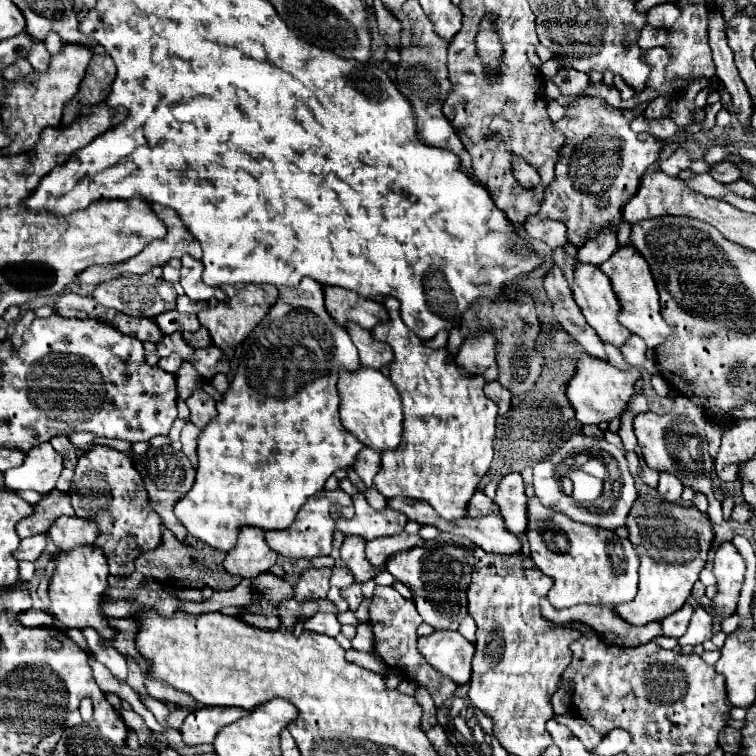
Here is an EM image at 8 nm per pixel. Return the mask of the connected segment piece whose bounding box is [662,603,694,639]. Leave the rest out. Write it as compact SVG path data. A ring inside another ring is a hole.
M686 603L686 605L684 605L682 609L678 609L676 613L664 617L664 619L662 619L664 635L666 635L666 637L676 637L676 639L682 637L682 635L686 633L686 625L688 625L692 613L694 613L694 607Z

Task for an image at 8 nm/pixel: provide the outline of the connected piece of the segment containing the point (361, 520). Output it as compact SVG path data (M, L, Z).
M362 493L352 495L352 501L354 501L356 515L352 519L339 516L335 520L336 531L340 531L346 537L358 535L364 541L372 541L378 537L392 537L392 535L398 535L408 521L402 513L396 513L392 509L374 511Z

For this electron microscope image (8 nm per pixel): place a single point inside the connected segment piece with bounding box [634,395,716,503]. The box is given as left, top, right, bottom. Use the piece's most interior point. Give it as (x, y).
(678, 445)

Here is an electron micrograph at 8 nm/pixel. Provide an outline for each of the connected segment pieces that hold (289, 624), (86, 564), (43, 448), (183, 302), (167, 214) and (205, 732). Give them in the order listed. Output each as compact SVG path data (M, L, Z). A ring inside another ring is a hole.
M288 599L280 605L281 625L286 630L293 631L296 623L302 619L310 619L314 613L318 611L328 611L338 615L336 605L332 601L312 601L312 603L304 603L304 605L294 605L294 599Z
M84 545L84 549L72 549L72 553L60 553L56 559L56 571L50 581L50 601L52 601L52 615L60 619L70 629L86 629L92 627L100 635L100 645L108 647L110 641L116 637L116 629L108 623L100 603L108 589L108 563L106 557L94 545Z
M36 445L26 453L26 459L20 467L8 469L4 473L6 487L12 491L32 489L42 495L56 489L56 481L62 473L62 455L50 445Z
M180 295L178 301L176 301L176 309L182 311L182 313L200 313L200 309L204 309L204 305L206 305L206 303L202 303L202 301L192 301L192 299L184 297L184 295Z
M152 205L156 215L166 221L168 235L160 241L152 241L148 247L144 247L136 257L124 261L124 273L128 275L142 275L148 269L156 265L164 265L172 257L182 257L188 253L188 241L194 241L192 233L186 229L178 213L164 205Z
M202 707L190 713L184 721L182 737L188 745L202 745L214 743L214 737L218 731L240 717L244 717L248 711L244 709L220 709L220 707Z

